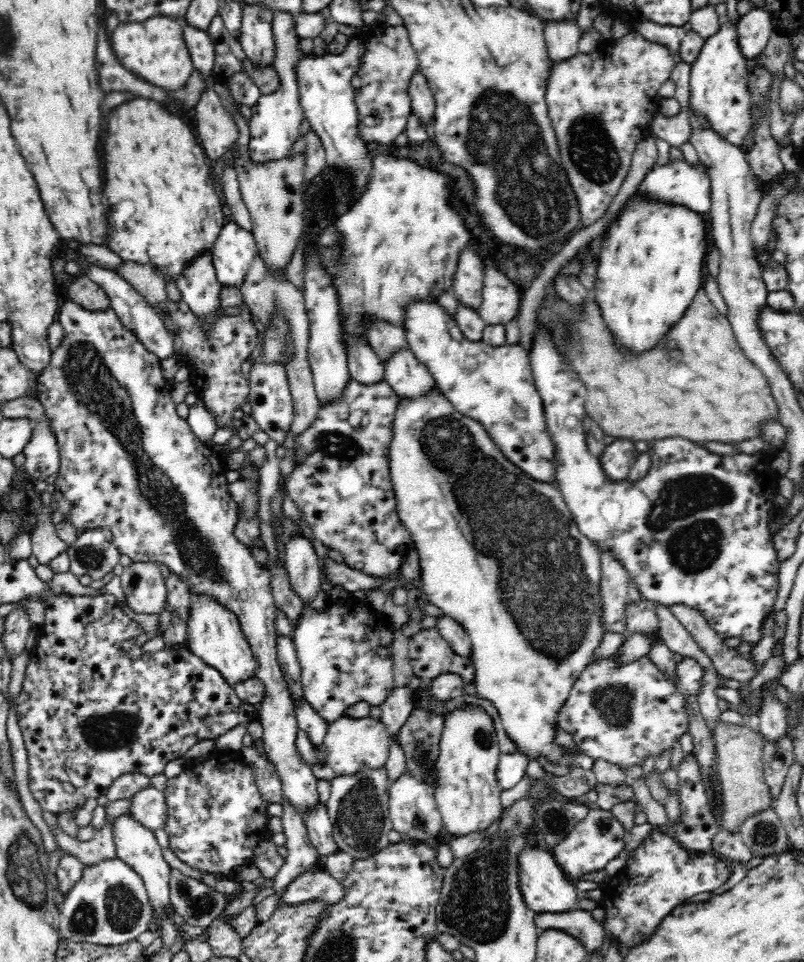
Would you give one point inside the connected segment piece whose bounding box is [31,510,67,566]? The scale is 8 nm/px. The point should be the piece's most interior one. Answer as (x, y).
(46, 545)

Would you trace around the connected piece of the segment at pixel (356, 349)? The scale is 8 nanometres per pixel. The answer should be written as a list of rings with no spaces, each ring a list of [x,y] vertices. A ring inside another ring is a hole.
[[[362,339],[358,343],[351,343],[346,353],[348,354],[347,367],[353,380],[364,386],[385,381],[384,364],[378,360],[368,340]]]

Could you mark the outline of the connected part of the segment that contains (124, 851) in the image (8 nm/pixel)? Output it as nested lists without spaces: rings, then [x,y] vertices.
[[[124,815],[118,818],[115,822],[114,828],[114,842],[116,845],[117,858],[120,858],[122,862],[125,862],[136,874],[140,875],[142,882],[144,883],[147,894],[149,895],[150,906],[153,907],[153,915],[158,918],[156,924],[162,922],[162,918],[169,918],[172,923],[172,918],[175,911],[170,902],[170,870],[171,867],[164,861],[162,853],[160,852],[160,845],[156,841],[152,831],[143,828],[142,824],[138,823],[138,820],[134,819],[133,816]]]

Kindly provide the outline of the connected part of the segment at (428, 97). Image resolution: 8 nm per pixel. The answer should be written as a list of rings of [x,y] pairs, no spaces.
[[[420,70],[410,80],[409,95],[411,112],[424,127],[428,126],[435,119],[435,100],[433,91]]]

